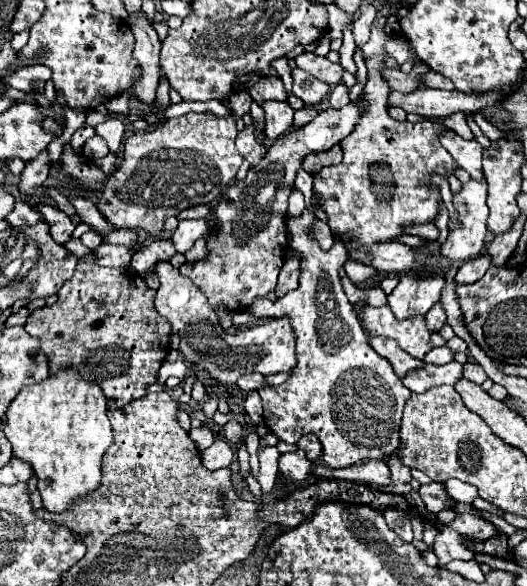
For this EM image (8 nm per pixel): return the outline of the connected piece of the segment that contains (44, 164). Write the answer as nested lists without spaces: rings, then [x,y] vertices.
[[[42,152],[32,162],[26,164],[26,168],[20,176],[18,190],[24,196],[32,196],[36,192],[36,188],[40,188],[44,184],[44,180],[48,178],[48,172],[50,172],[50,160],[48,160],[48,154]]]

